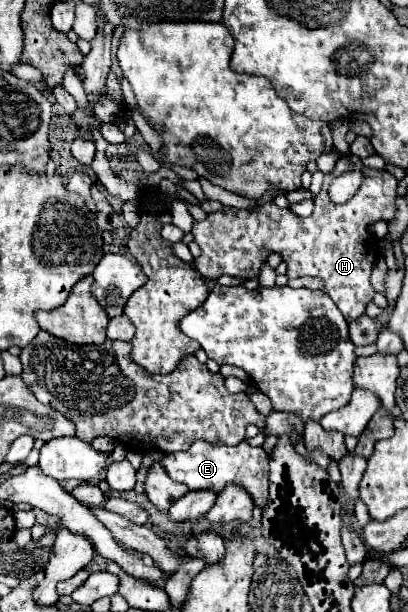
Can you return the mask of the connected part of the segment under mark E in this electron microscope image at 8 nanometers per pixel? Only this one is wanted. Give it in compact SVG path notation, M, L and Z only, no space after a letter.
M198 440L186 452L166 454L162 458L162 466L166 468L166 472L172 480L186 484L190 490L212 490L218 494L228 484L238 484L252 496L252 500L258 508L264 510L268 504L268 460L266 460L266 452L264 452L264 448L250 446L246 440L242 440L236 446L210 444L210 442Z

